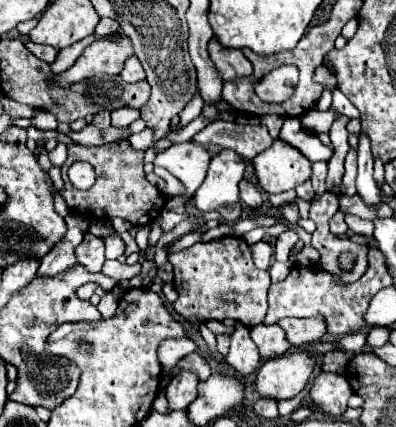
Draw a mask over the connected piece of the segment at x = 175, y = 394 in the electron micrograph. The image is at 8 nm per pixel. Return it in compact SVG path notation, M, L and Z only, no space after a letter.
M181 372L177 374L169 386L167 386L167 400L169 400L169 406L173 410L181 410L181 408L187 408L195 396L197 396L197 388L199 388L199 378L195 372Z

